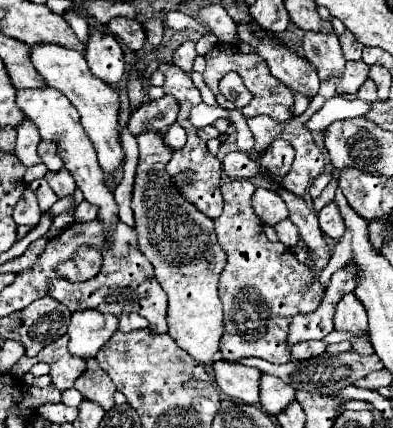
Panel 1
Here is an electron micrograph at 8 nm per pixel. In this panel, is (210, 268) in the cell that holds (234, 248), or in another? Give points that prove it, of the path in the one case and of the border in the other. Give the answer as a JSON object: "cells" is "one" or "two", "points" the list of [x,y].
{"cells":"two","points":[[213,219],[217,242],[225,251],[227,257],[225,269],[221,272],[218,283],[219,298],[221,299],[224,312],[223,322]]}

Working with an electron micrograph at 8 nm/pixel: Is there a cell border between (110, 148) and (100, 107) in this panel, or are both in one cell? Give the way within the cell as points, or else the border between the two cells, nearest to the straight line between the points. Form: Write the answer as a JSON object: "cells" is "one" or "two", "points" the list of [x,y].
{"cells":"one","points":[[107,127]]}

